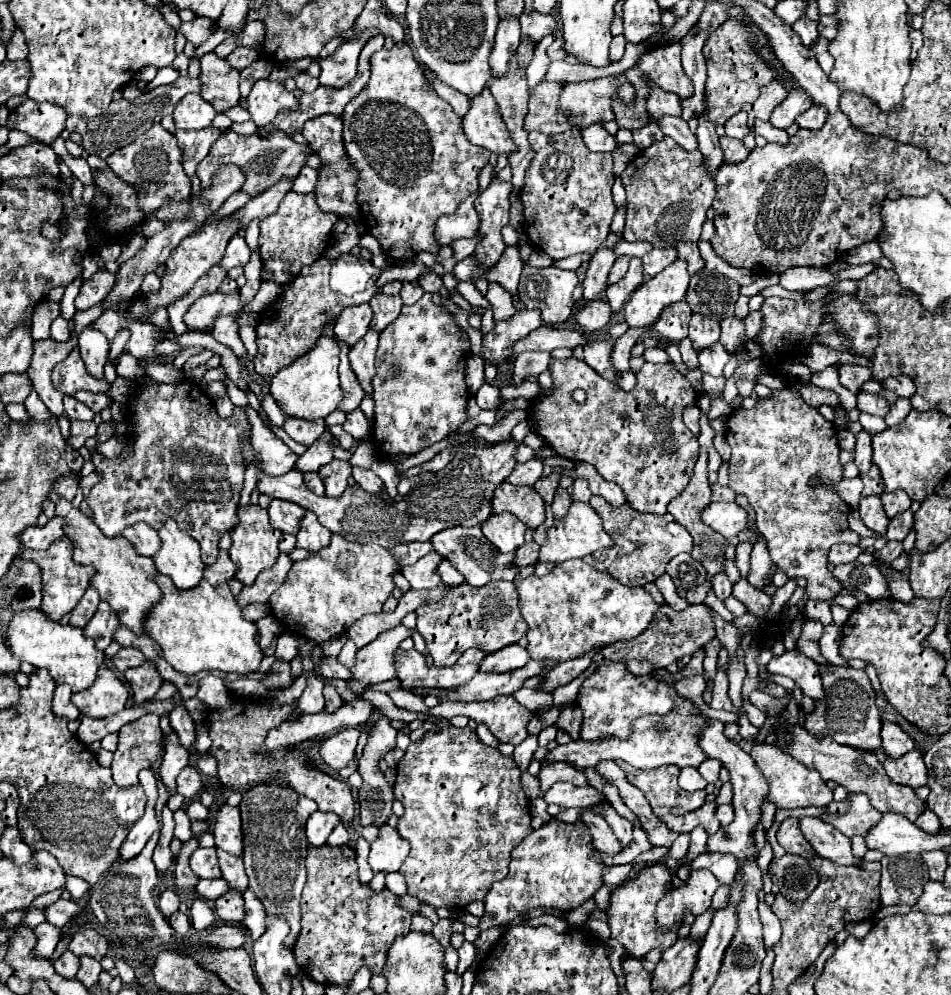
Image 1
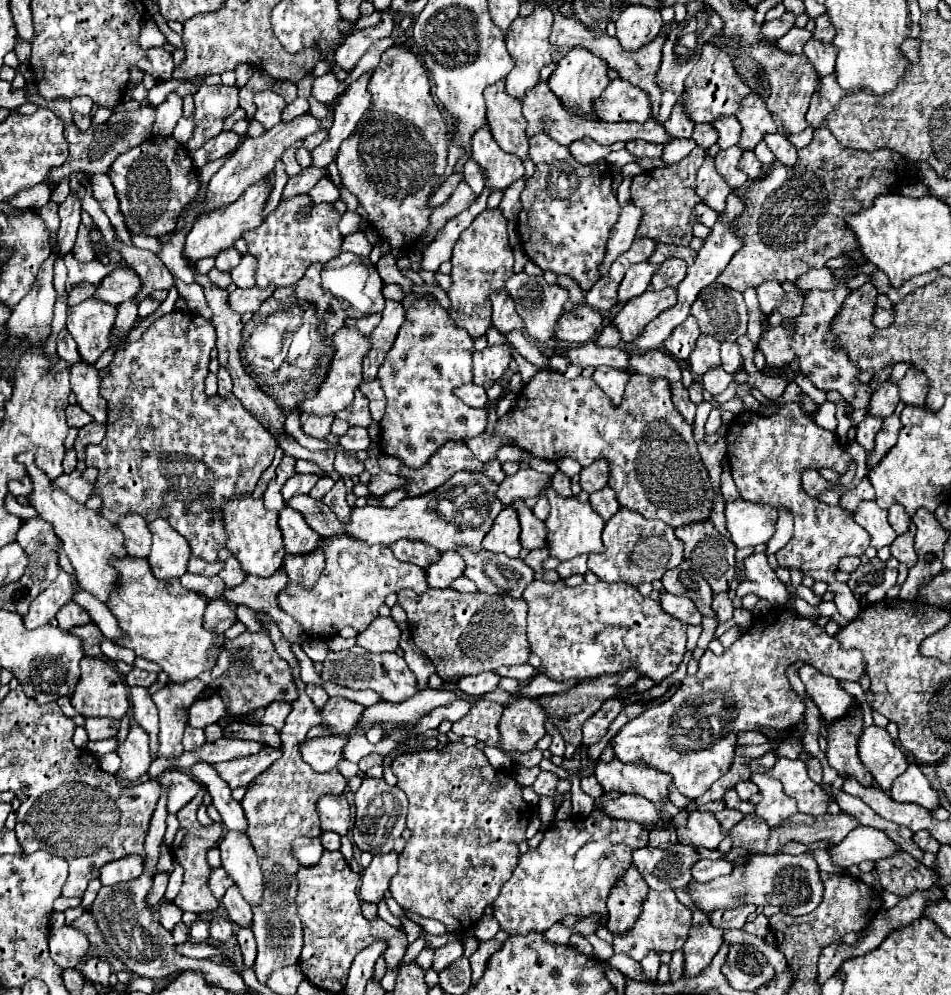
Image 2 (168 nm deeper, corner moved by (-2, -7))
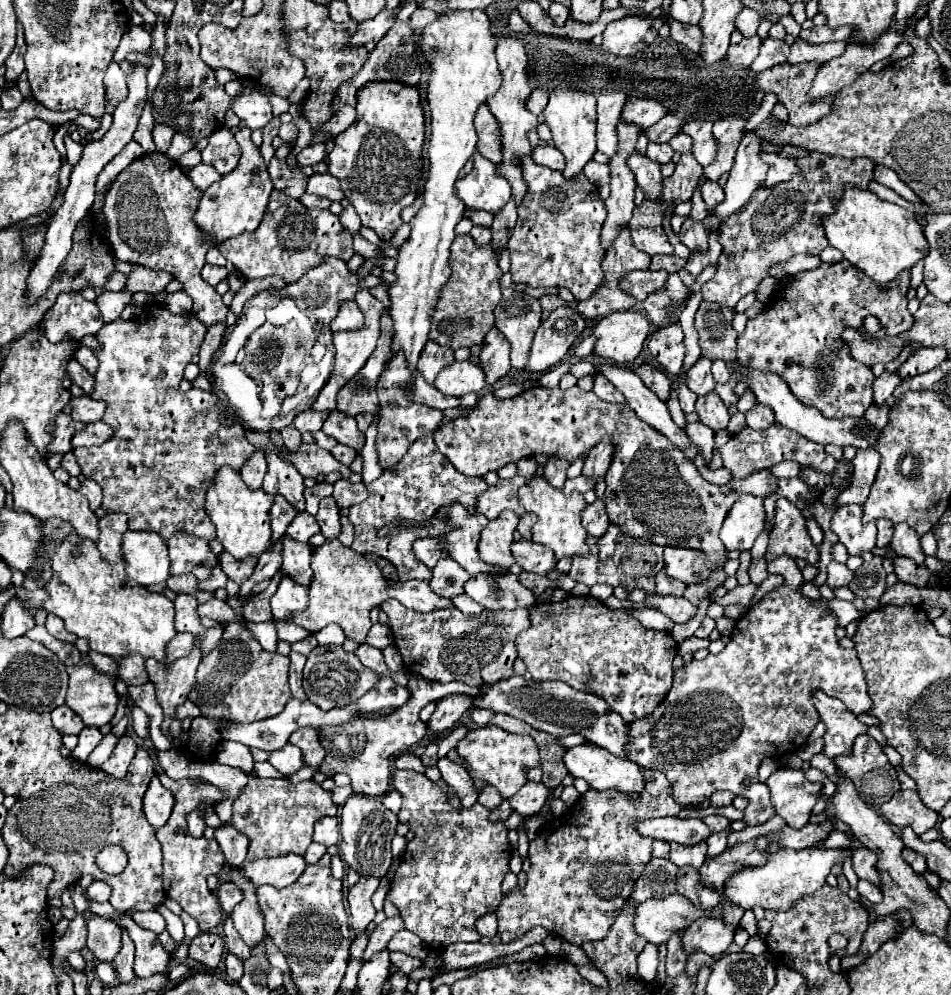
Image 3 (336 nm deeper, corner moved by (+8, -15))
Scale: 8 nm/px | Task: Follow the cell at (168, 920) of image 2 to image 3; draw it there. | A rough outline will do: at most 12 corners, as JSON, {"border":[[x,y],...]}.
{"border":[[137,911],[131,915],[133,921],[163,933],[167,923],[157,911]]}

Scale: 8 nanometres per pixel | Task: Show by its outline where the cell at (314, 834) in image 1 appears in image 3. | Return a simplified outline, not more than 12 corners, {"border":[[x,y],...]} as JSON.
{"border":[[301,855],[245,861],[255,887],[281,889],[297,881],[307,863]]}

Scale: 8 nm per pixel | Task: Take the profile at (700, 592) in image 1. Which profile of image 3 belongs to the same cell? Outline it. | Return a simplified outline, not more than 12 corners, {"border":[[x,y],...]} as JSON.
{"border":[[635,609],[649,629],[671,631],[675,623],[663,611]]}

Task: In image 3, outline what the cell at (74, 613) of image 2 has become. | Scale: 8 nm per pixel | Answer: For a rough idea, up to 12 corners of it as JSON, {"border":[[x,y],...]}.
{"border":[[47,615],[47,631],[59,641],[75,643],[57,615]]}

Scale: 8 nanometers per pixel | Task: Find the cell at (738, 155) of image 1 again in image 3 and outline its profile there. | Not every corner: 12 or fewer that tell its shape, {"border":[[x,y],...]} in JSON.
{"border":[[705,181],[701,195],[707,207],[721,203],[723,187]]}

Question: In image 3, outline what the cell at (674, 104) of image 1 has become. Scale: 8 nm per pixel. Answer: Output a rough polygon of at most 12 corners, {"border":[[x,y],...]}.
{"border":[[516,10],[509,16],[509,28],[514,32],[529,33],[535,30]]}

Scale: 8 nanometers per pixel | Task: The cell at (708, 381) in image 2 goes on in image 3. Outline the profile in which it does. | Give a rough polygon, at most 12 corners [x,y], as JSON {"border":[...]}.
{"border":[[715,391],[697,399],[701,423],[725,429],[729,411]]}

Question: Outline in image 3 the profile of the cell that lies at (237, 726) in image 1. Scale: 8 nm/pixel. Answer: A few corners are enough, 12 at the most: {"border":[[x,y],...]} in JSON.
{"border":[[321,817],[313,841],[325,847],[339,841],[339,819]]}

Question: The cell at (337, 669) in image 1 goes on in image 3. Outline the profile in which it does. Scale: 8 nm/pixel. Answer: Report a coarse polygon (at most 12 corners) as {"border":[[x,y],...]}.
{"border":[[241,623],[203,657],[189,699],[253,723],[291,699],[289,657]]}

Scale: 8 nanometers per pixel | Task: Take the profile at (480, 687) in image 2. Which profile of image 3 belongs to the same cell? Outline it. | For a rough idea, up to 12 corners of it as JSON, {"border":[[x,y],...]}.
{"border":[[467,693],[447,695],[427,721],[433,731],[447,731],[471,707]]}

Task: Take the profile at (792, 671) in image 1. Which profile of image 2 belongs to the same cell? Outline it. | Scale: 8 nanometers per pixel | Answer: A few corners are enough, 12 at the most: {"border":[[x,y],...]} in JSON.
{"border":[[811,665],[799,669],[823,721],[833,723],[855,709],[835,677]]}

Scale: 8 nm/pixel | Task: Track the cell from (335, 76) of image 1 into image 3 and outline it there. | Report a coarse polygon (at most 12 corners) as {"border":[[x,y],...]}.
{"border":[[381,11],[357,27],[349,47],[379,41],[395,21],[393,11]]}

